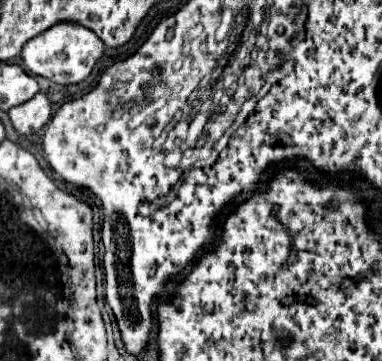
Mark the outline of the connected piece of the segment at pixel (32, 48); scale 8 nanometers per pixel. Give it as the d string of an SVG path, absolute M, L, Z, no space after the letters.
M57 24L55 28L47 28L43 36L31 38L23 46L21 56L29 72L67 86L67 84L75 84L87 78L95 62L101 58L103 50L105 50L103 40L99 40L89 28L81 28L81 24Z

